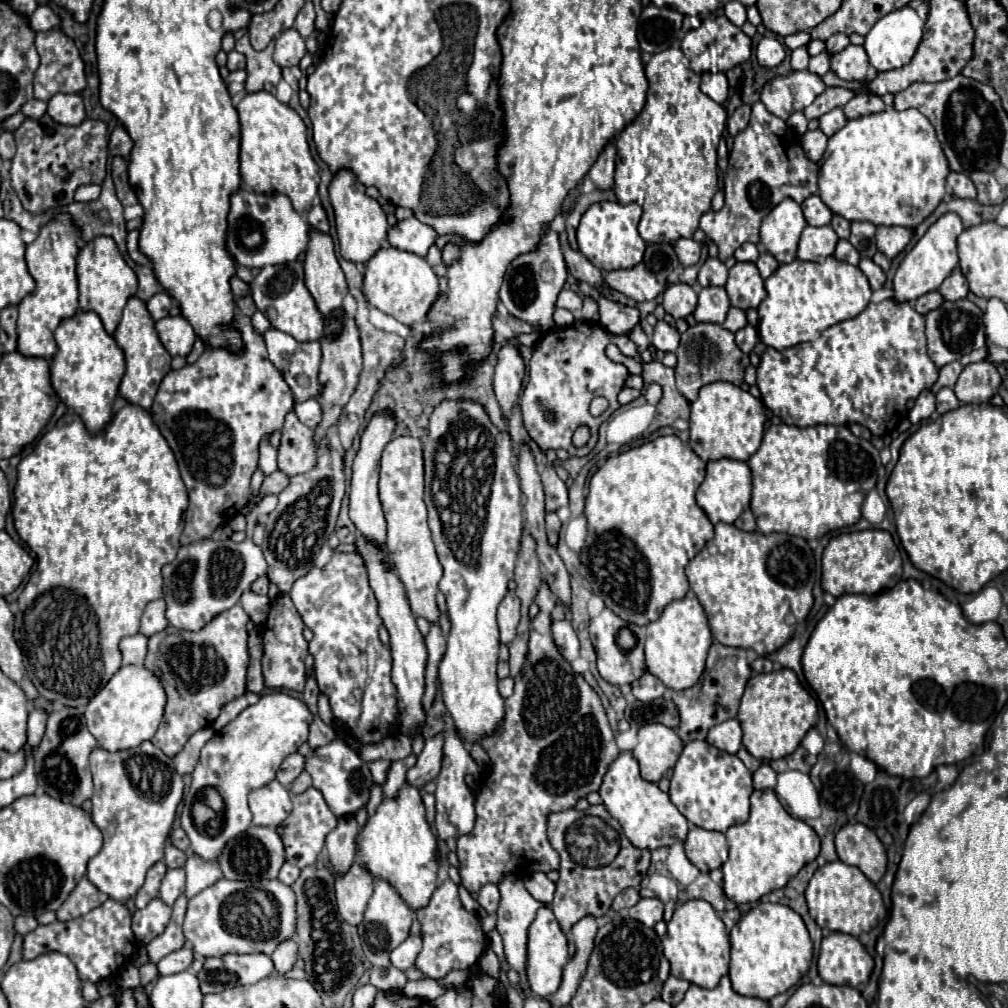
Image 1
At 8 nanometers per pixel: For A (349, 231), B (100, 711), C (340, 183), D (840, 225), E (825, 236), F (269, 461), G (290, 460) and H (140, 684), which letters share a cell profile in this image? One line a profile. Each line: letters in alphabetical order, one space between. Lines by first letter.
A C
B H
D
E
F
G

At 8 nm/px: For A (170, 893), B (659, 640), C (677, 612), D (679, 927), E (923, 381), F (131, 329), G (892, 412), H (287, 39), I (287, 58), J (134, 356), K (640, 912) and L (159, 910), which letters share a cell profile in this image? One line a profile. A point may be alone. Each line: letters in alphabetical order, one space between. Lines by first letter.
A
B C
D
E G
F J
H I
K
L

